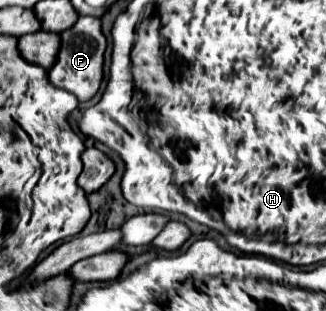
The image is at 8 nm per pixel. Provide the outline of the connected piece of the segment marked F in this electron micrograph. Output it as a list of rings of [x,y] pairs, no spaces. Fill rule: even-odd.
[[[80,17],[76,21],[76,25],[66,29],[64,33],[60,33],[60,37],[62,37],[62,49],[58,53],[58,61],[48,71],[50,81],[56,87],[74,93],[80,103],[86,103],[86,101],[90,101],[98,93],[102,77],[104,77],[102,67],[104,67],[106,37],[102,35],[100,19],[96,19],[96,17]]]

